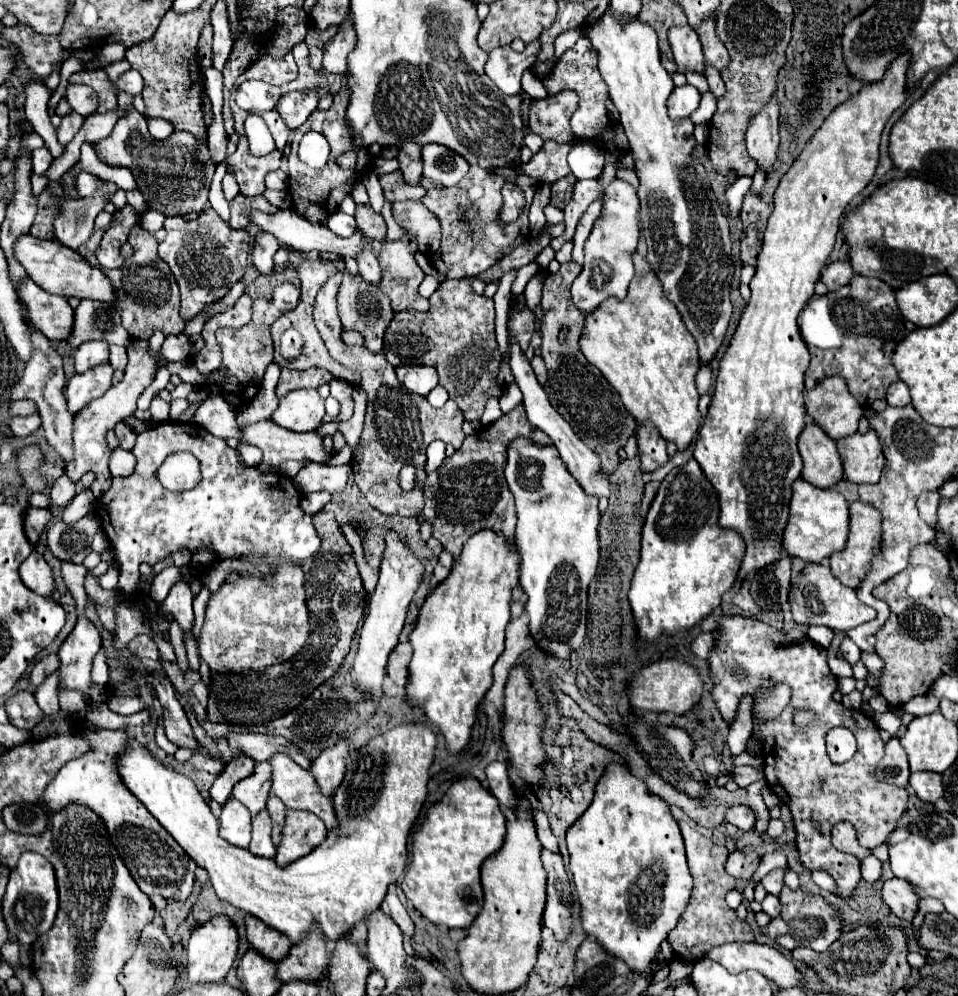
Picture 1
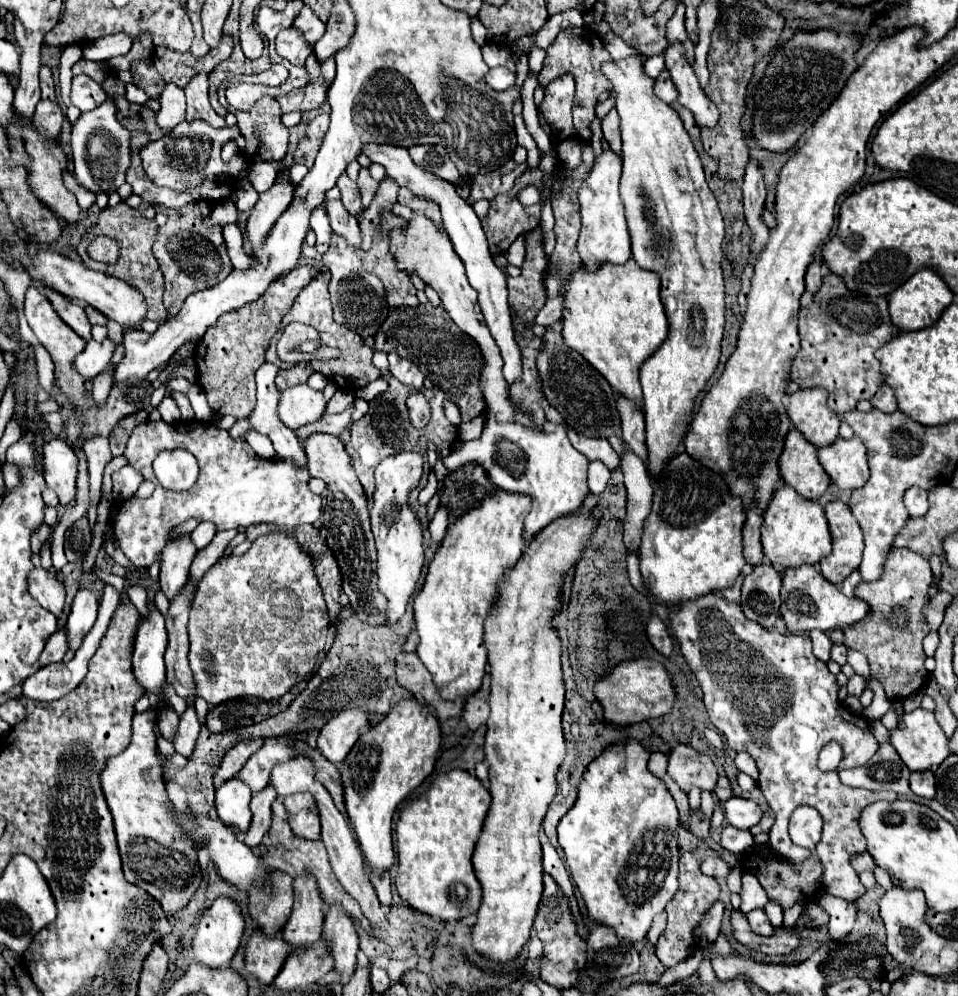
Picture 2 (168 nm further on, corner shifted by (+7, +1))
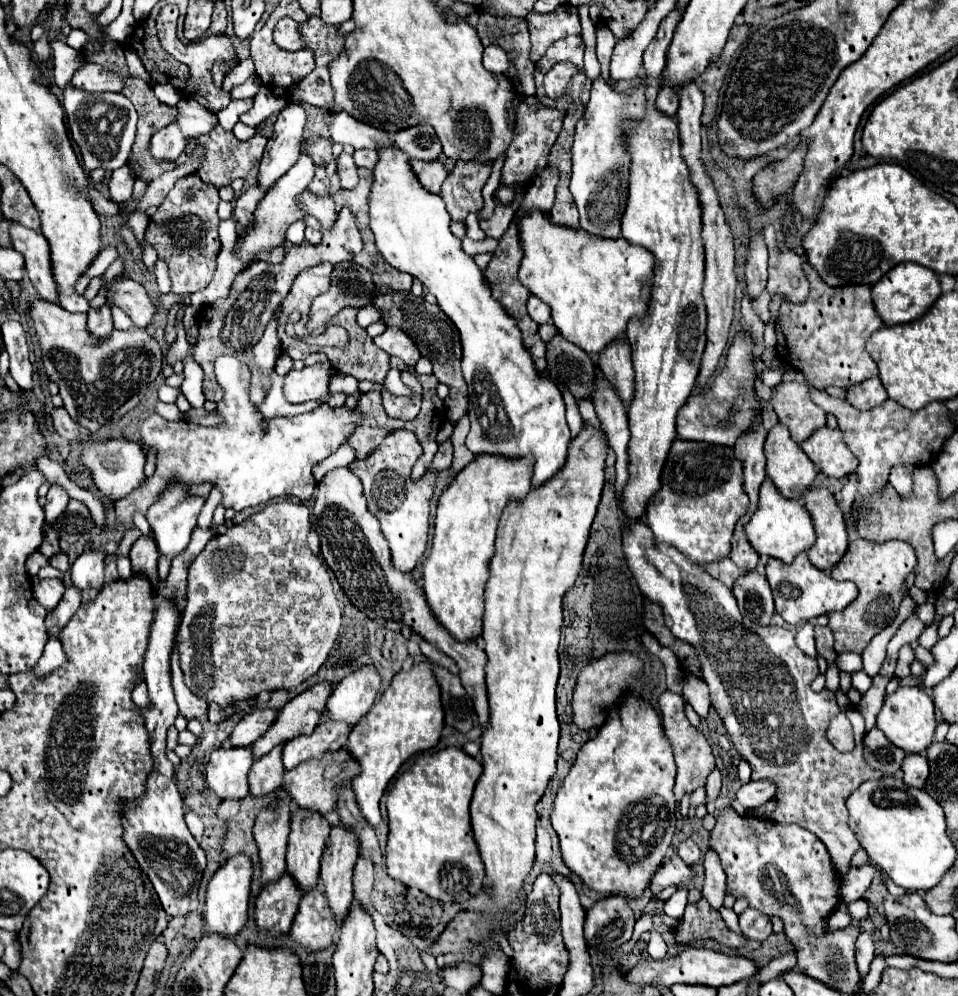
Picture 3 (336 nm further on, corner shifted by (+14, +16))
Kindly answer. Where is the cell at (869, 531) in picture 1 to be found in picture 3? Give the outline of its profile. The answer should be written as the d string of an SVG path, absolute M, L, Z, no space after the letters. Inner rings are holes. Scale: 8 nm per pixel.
M826 488L806 490L804 508L812 518L816 532L816 542L808 550L808 558L818 570L830 570L848 548L844 514L836 504L834 494Z

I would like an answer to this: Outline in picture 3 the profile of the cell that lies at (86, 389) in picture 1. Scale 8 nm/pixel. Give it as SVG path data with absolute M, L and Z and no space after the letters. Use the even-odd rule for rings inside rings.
M104 304L102 308L90 308L88 310L88 330L96 336L96 338L106 338L112 330L112 314L110 314L110 306Z

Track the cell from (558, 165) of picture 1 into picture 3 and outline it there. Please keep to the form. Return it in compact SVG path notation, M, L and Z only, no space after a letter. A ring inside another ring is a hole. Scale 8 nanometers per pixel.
M456 162L454 164L454 168L450 170L450 174L444 180L442 190L440 190L440 196L446 204L446 210L452 216L452 220L466 220L468 210L478 212L482 208L482 188L490 176L490 170L492 170L492 164L488 164L488 166L482 166L480 162Z

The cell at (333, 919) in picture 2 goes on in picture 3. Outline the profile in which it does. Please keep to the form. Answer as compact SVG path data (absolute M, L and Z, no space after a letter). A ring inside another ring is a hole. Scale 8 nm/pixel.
M342 822L330 830L328 852L322 854L320 868L320 884L330 902L332 912L338 920L342 920L352 904L352 870L358 860L358 844L356 836L344 828Z

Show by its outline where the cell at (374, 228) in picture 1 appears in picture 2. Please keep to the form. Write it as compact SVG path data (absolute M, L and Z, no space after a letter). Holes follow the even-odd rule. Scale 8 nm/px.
M343 175L343 177L337 181L337 187L341 189L341 201L343 201L345 209L347 209L351 215L359 217L359 215L363 213L363 207L361 207L361 195L359 195L357 185L355 185L347 175Z

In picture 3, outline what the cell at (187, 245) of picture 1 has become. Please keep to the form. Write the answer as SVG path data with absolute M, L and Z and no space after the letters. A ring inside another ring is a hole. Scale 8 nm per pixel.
M196 174L180 178L174 188L168 192L166 200L158 206L156 214L150 218L146 228L146 240L156 248L160 256L172 256L168 268L172 278L172 292L176 294L194 294L208 286L214 270L208 270L210 262L216 266L216 254L220 248L218 240L218 190L212 184L204 184ZM192 188L194 198L186 200L186 190Z

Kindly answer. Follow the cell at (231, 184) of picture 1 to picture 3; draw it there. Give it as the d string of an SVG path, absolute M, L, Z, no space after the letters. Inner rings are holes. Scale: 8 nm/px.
M244 98L244 100L232 100L226 108L222 108L222 112L218 114L218 120L220 120L220 124L224 124L224 130L232 130L234 124L238 122L240 114L248 112L252 104L254 104L252 98Z

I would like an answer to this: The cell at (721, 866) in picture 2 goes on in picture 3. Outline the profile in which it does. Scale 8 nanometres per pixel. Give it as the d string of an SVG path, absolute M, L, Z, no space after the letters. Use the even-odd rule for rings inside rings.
M688 838L688 840L682 840L682 842L678 844L676 854L678 854L686 864L694 864L694 862L698 862L700 856L702 856L700 848L698 848L690 838Z

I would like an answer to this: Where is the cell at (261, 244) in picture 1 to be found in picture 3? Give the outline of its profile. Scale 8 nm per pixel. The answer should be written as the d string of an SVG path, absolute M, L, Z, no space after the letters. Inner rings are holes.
M288 100L274 122L274 134L270 136L260 168L258 182L264 190L270 190L280 176L284 176L298 160L300 146L304 142L306 112L302 104Z

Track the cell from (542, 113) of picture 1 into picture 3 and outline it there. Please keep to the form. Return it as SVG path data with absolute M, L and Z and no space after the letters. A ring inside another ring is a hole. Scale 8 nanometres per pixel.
M566 36L562 40L556 40L556 44L552 44L544 56L540 58L540 62L536 64L536 72L534 72L534 80L536 80L536 98L544 104L544 106L554 106L556 102L552 98L546 96L544 88L542 88L542 78L544 74L556 64L556 62L572 62L574 66L580 66L584 58L584 40L582 36Z

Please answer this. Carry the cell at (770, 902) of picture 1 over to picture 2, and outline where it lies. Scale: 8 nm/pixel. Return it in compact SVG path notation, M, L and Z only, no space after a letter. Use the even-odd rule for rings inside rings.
M753 909L747 915L747 919L749 919L749 925L751 925L751 929L755 933L759 933L759 935L773 935L773 927L771 927L771 921L769 921L765 909Z

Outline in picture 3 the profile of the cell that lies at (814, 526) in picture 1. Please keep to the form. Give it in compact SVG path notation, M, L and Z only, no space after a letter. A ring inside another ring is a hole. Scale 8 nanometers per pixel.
M768 478L760 486L756 512L752 514L752 518L744 526L744 534L748 536L748 542L752 544L752 548L758 554L782 560L786 564L792 564L792 560L796 558L796 554L806 552L814 544L814 540L816 540L814 524L812 524L808 512L804 510L802 500L786 500L774 488L774 484Z

